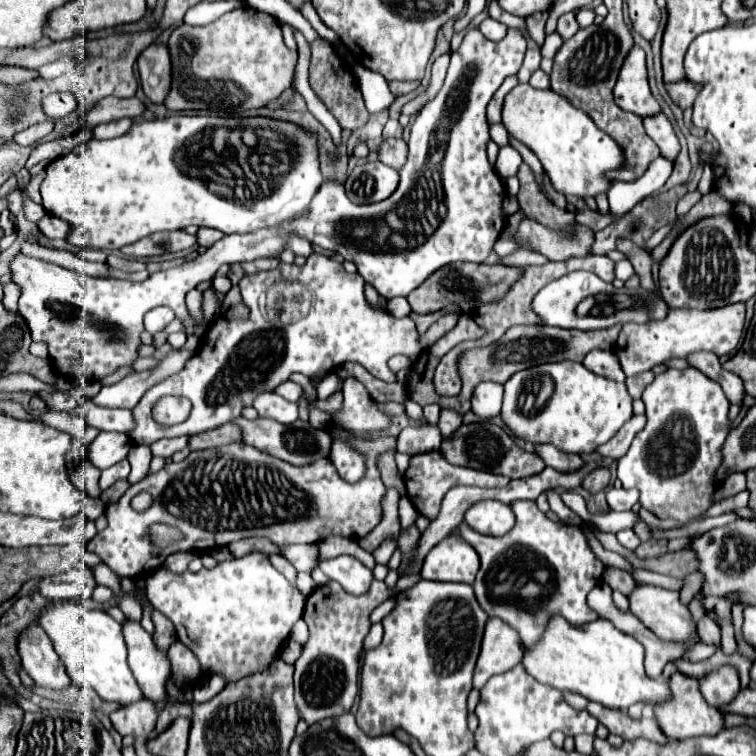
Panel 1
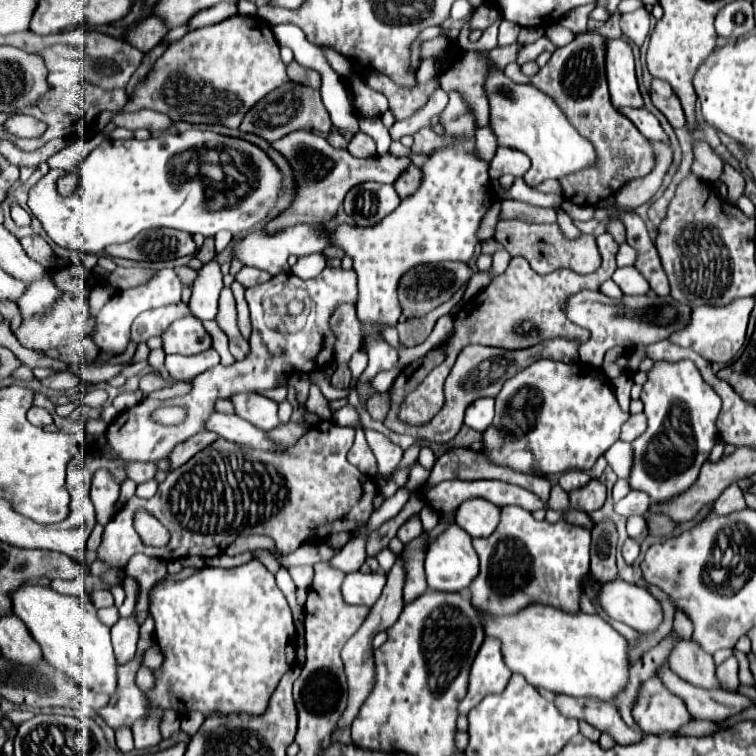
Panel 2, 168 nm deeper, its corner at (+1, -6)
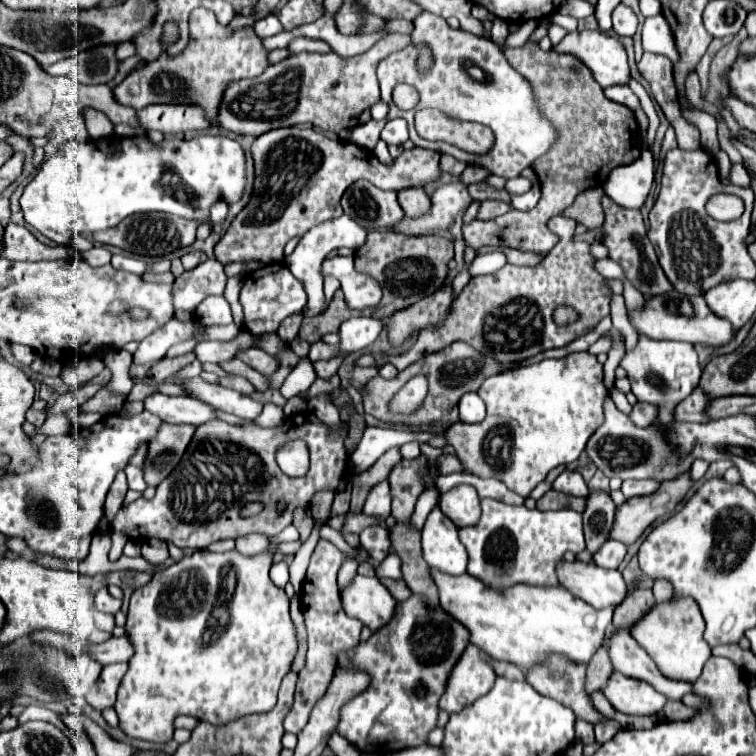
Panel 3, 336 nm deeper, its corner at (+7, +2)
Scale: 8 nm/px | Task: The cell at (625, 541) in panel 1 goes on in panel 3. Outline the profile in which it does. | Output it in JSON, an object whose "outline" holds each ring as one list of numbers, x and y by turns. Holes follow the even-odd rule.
{"outline":[[608,540,604,542,604,546,600,546,600,550,592,556,594,564,602,566,602,568,608,568,608,570,616,570,622,560,626,556,626,546,622,542,616,542,616,540]]}

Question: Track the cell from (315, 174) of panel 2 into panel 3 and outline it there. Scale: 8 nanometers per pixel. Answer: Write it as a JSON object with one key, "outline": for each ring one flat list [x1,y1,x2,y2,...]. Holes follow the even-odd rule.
{"outline":[[274,128,264,134,260,134,252,144,252,160,254,160,254,186,250,202,238,212,238,216,228,226,226,234,220,238,220,242,214,246,214,256,222,264,228,262,244,262,244,260,260,260,264,264,280,262,284,258,284,246,290,238,302,236,312,226,342,216,340,198,344,190,354,184,356,180,368,180,376,188,382,190,406,190,406,188,424,188,426,184,440,178,438,160,440,154,434,150,424,148,412,148,404,150,392,166,384,166,372,152,358,148,350,142,342,140,330,140,322,132,316,132,312,128]]}

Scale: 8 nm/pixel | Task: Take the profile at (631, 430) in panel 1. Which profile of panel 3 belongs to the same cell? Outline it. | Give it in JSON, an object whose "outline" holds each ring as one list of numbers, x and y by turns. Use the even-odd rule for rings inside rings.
{"outline":[[638,402,630,414,632,422,636,422,636,426,640,428,646,428,650,422,654,422,656,418,656,406,654,404,648,404,648,402]]}

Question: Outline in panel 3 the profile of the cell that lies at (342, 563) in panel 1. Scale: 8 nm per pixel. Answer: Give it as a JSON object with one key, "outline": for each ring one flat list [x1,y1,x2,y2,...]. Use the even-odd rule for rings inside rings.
{"outline":[[368,576,354,578,354,582,342,592,342,604,348,616,360,620,372,632,386,626,394,618,398,606,386,586,378,578]]}

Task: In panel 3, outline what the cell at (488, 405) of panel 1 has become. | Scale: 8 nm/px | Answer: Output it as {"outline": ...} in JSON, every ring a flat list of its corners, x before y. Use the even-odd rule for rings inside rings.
{"outline":[[476,392,464,394,458,402,458,408,460,408,460,422,478,424,486,418,486,406,484,406,482,398]]}

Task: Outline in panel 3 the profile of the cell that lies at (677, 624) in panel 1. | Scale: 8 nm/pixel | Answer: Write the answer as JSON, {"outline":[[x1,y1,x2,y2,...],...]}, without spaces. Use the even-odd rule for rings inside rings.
{"outline":[[566,562,556,564,556,576,562,588,594,608,618,606,626,598,626,584,618,570,604,570,594,562]]}

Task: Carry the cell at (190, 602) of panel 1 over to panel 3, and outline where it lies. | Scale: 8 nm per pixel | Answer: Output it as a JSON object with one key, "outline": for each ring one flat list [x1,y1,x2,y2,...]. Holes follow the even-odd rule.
{"outline":[[291,524,271,538,271,550,264,554,244,556,236,550,222,554,200,550,162,572,156,572,146,586,132,592,126,634,134,648,134,656,128,662,130,668,120,682,114,704,118,728,122,732,133,739,168,742,174,734,174,718,180,714,194,716,212,726,222,726,248,714,272,710,280,682,290,672,298,652,298,640,286,592,274,586,268,570,272,566,275,547,299,537,298,530]]}

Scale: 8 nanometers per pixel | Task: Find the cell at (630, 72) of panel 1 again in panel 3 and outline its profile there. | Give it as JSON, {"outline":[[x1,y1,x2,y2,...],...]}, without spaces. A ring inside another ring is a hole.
{"outline":[[600,30,568,32,566,38,552,50,558,54,572,54,582,64,586,64,602,88,628,84,630,68,626,50,612,34]]}

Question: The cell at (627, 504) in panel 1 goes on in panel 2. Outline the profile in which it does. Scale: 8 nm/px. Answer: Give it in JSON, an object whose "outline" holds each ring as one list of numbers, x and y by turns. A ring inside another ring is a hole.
{"outline":[[630,492,628,496,624,496,620,502,616,502,614,504,614,510,616,510,616,514,620,514,620,516,632,516,632,514,646,514,648,512,648,508,650,508,650,498,646,496,646,494,642,494,642,492]]}

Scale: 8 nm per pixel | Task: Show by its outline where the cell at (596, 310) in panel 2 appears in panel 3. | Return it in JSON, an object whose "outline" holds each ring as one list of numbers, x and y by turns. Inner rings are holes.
{"outline":[[676,290,650,298,642,312,630,314,630,322,640,334,654,338,654,340,680,340,680,342,690,342,690,344,706,344,710,348,726,346,736,336,732,330,732,324,724,318,718,318,708,308,702,296,688,296]]}

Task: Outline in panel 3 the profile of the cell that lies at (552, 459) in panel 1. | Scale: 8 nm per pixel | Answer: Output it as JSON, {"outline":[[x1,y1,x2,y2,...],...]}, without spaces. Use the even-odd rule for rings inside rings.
{"outline":[[574,470,562,472,562,474,554,480,552,490,564,492,564,494,572,494,572,496,588,496,588,486,586,486,584,478,582,478,578,472,574,472]]}

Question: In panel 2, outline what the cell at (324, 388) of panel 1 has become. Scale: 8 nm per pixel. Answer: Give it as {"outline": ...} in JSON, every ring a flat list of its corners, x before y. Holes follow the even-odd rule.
{"outline":[[310,386,310,394,308,394,308,400,306,400,306,410,328,420,330,418,330,408,328,406,330,406,330,402,322,396,318,386]]}

